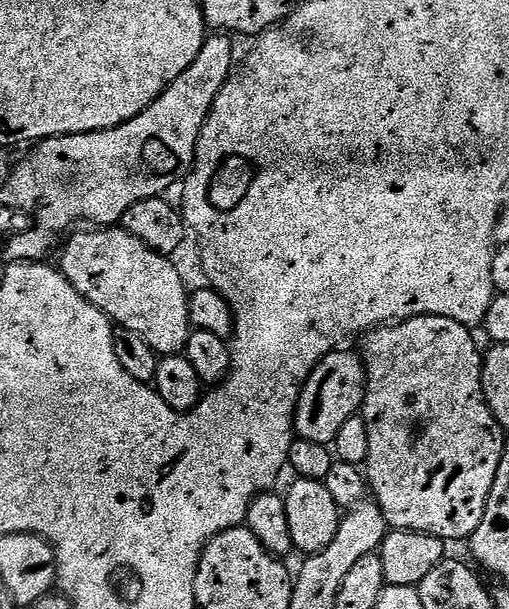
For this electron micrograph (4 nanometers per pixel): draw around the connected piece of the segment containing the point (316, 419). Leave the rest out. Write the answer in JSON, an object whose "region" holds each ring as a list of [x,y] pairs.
{"region":[[[336,350],[317,365],[309,374],[309,378],[303,381],[303,389],[299,395],[299,405],[295,407],[295,435],[300,440],[317,442],[318,444],[334,445],[337,438],[337,430],[349,422],[349,418],[356,415],[362,409],[363,395],[367,389],[367,370],[358,355],[351,352]]]}

